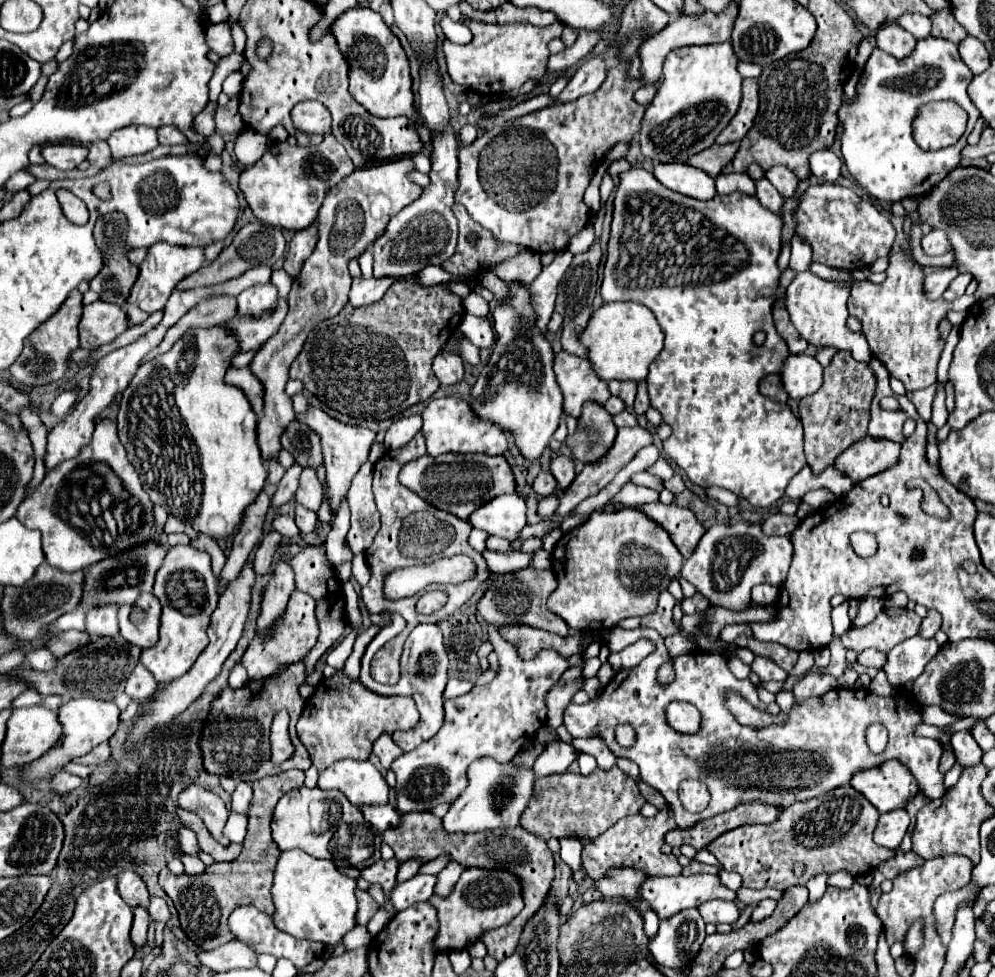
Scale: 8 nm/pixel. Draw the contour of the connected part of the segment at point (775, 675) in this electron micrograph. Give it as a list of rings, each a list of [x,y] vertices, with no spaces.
[[[755,657],[751,669],[759,675],[761,681],[785,681],[787,679],[787,673],[767,657]]]

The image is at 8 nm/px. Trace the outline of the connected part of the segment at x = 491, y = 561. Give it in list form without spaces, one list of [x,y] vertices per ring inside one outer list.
[[[515,547],[507,553],[483,551],[483,559],[487,561],[487,569],[491,573],[511,573],[515,569],[523,569],[531,565],[531,553],[525,553],[521,547]]]

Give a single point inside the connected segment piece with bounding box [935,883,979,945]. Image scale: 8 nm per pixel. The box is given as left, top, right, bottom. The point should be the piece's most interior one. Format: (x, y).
(946, 906)

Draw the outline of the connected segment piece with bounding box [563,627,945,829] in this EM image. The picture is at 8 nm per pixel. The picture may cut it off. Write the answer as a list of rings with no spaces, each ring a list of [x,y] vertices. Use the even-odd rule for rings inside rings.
[[[613,627],[602,631],[602,640],[608,648],[611,647],[611,653],[622,651],[641,637],[651,639],[657,649],[645,661],[613,679],[591,703],[571,703],[565,709],[563,721],[571,737],[599,737],[607,743],[615,757],[627,757],[635,761],[641,769],[641,779],[665,797],[681,829],[691,829],[699,821],[729,811],[741,801],[759,799],[779,809],[789,807],[795,801],[807,801],[849,783],[855,773],[881,765],[889,759],[897,759],[907,765],[927,799],[943,797],[945,785],[943,775],[939,773],[943,747],[935,739],[923,739],[915,735],[915,727],[921,725],[921,707],[901,691],[901,687],[905,687],[909,681],[915,681],[923,673],[925,665],[937,655],[939,643],[935,639],[923,639],[915,635],[889,651],[889,659],[883,669],[889,675],[889,683],[897,687],[897,695],[879,697],[865,689],[833,689],[821,697],[793,705],[789,723],[783,727],[769,725],[755,729],[741,725],[725,707],[727,691],[739,693],[751,705],[769,715],[777,715],[779,707],[777,703],[761,703],[757,699],[755,685],[749,679],[737,679],[729,671],[725,655],[695,651],[683,657],[675,657],[677,677],[671,685],[661,687],[657,683],[657,669],[669,659],[669,653],[663,645],[663,637],[655,633],[655,629],[625,631]],[[677,699],[699,705],[701,727],[697,733],[679,733],[667,723],[665,707]],[[621,723],[631,723],[637,731],[637,743],[631,749],[621,749],[615,741],[615,727]],[[871,723],[881,723],[889,731],[889,743],[883,753],[873,753],[865,743],[865,729]],[[715,733],[721,733],[717,743]],[[687,777],[705,781],[709,785],[711,801],[701,813],[689,813],[680,802],[679,783]]]

